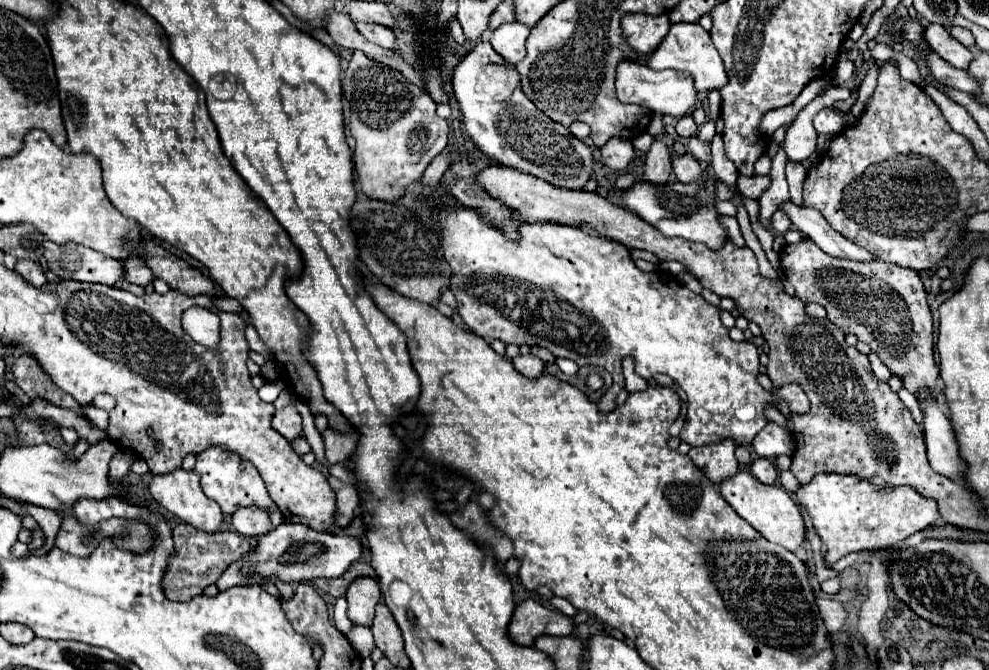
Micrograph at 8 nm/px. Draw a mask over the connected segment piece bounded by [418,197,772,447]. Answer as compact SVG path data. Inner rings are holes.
M418 199L420 203L426 205L428 217L434 221L438 237L440 237L440 245L444 251L444 259L448 261L450 269L452 269L452 277L450 277L450 291L454 293L456 301L458 301L458 315L462 317L462 321L470 327L470 331L478 333L480 337L484 337L486 341L492 339L500 339L506 345L508 343L516 343L516 345L540 345L546 347L548 351L552 351L556 357L566 357L572 359L578 365L598 365L602 369L606 369L612 375L612 387L598 399L598 411L600 413L610 413L616 409L616 397L618 393L624 389L624 375L622 375L622 359L626 355L632 355L636 361L636 373L644 379L652 379L656 373L664 373L670 375L686 393L686 409L688 409L688 419L686 419L686 429L680 433L682 441L690 443L692 447L700 447L700 445L708 445L708 443L716 443L722 441L726 437L732 437L738 441L738 445L748 445L752 443L752 439L756 437L758 431L762 431L762 427L766 425L766 417L764 417L764 405L772 403L770 393L756 381L758 377L758 349L754 343L746 343L746 341L732 341L728 335L728 327L722 327L720 321L720 309L706 303L702 295L692 293L688 287L680 285L676 279L672 279L670 275L658 275L658 273L644 273L640 271L632 261L630 261L630 251L612 239L606 237L598 237L598 235L590 235L578 227L570 227L570 225L558 225L558 223L522 223L520 225L520 239L518 241L510 241L504 231L500 231L498 227L490 225L478 211L474 211L472 207L462 207L462 205L454 205L454 207L438 207L438 205L428 205L428 199ZM476 283L480 283L480 291L476 291Z

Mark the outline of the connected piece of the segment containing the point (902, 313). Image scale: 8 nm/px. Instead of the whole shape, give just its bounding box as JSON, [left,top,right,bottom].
[780,239,938,395]

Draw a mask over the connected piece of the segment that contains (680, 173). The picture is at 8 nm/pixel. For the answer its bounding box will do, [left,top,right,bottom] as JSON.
[672,153,704,183]

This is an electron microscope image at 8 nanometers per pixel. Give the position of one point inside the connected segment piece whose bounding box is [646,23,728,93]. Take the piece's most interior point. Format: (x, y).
(688, 48)

